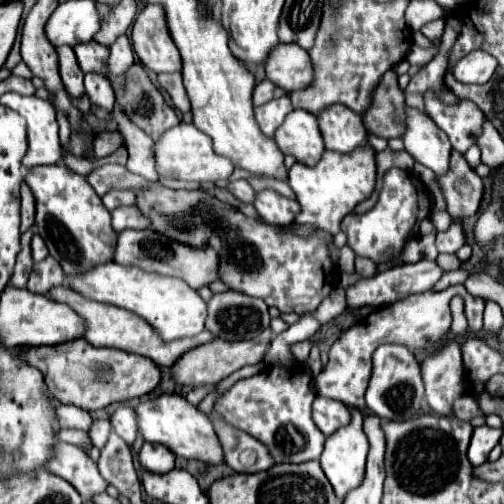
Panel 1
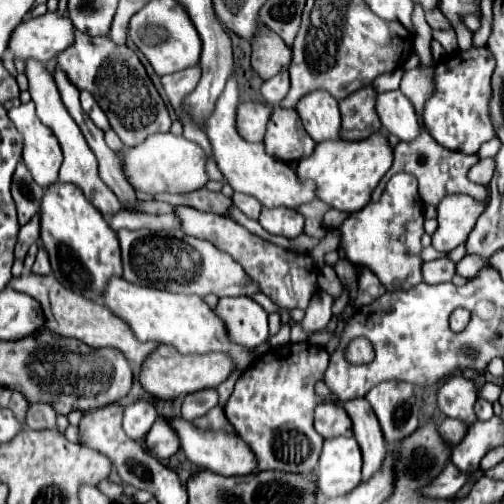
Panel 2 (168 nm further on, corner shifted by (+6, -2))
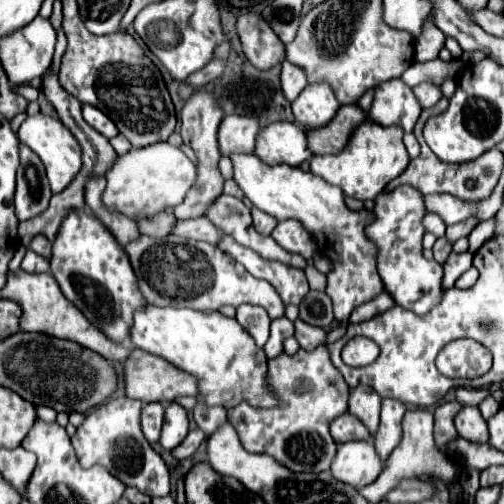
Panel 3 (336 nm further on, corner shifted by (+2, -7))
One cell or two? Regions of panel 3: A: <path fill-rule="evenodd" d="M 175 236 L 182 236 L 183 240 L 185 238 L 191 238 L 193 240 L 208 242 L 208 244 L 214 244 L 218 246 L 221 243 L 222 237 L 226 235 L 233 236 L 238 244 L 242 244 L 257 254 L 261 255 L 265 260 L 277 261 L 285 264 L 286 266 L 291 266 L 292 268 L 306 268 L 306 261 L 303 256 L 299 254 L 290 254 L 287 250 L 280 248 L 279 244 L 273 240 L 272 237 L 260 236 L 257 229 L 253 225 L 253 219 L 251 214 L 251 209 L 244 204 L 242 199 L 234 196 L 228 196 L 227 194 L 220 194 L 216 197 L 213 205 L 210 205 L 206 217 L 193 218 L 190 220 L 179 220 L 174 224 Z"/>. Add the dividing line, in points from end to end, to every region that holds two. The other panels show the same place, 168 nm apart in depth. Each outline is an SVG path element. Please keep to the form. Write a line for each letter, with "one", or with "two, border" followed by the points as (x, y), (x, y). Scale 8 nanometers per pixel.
A: two, border (206, 216), (216, 225), (226, 234)

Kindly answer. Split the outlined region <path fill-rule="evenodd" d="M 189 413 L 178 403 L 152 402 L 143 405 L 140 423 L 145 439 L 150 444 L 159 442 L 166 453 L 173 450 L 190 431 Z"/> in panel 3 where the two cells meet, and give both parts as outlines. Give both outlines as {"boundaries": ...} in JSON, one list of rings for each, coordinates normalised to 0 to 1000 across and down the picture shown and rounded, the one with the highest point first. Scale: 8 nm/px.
{"boundaries":[[[[315,798],[284,804],[278,839],[288,871],[298,877],[298,881],[313,879],[317,873],[325,839],[325,808],[327,802]]],[[[353,800],[327,802],[325,839],[315,881],[329,899],[343,893],[371,865],[377,855],[375,819]]]]}

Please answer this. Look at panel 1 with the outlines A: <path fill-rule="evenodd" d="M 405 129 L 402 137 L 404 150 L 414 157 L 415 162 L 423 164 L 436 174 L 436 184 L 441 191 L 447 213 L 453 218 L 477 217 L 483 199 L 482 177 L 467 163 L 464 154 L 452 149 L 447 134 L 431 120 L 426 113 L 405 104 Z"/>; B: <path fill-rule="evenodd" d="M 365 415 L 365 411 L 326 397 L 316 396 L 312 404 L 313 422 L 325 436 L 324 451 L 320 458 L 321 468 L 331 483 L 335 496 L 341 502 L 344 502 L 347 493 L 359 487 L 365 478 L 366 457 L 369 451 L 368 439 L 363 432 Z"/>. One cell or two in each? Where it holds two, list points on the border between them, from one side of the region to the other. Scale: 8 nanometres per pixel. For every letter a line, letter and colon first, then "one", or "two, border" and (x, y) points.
A: two, border (452, 149), (449, 153), (448, 167), (444, 172), (436, 175)
B: two, border (348, 406), (350, 419), (347, 424), (325, 437)

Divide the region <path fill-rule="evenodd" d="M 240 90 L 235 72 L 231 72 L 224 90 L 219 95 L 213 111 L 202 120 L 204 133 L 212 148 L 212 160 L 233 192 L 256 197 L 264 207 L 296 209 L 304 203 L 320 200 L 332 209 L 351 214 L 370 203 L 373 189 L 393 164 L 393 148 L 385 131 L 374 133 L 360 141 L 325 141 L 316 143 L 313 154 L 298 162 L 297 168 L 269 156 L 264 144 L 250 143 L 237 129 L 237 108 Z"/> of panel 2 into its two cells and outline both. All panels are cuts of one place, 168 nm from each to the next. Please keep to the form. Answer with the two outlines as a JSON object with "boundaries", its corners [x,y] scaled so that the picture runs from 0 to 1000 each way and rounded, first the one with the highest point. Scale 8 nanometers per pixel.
{"boundaries":[[[[458,143],[444,179],[435,188],[423,220],[401,238],[405,264],[421,294],[421,317],[462,381],[488,383],[508,391],[524,411],[569,411],[587,415],[603,403],[627,397],[623,361],[597,361],[573,323],[534,310],[524,286],[496,284],[478,272],[470,256],[470,214],[476,206],[476,179],[466,143]]],[[[764,260],[714,280],[645,280],[627,284],[621,306],[591,321],[585,341],[597,361],[623,361],[627,397],[659,415],[696,425],[734,403],[740,375],[780,325],[780,294]]]]}

